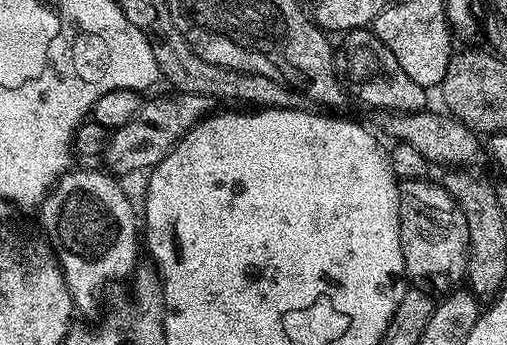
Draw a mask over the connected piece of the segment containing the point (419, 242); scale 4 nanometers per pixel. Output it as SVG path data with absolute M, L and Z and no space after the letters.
M431 178L416 179L400 179L398 186L400 189L400 244L402 245L402 261L404 262L404 270L407 278L412 281L420 281L416 279L433 279L438 286L443 289L452 289L457 286L456 283L465 278L468 269L468 242L470 241L470 229L466 225L466 213L462 213L462 209L456 204L456 199L449 193L439 182L431 183Z

